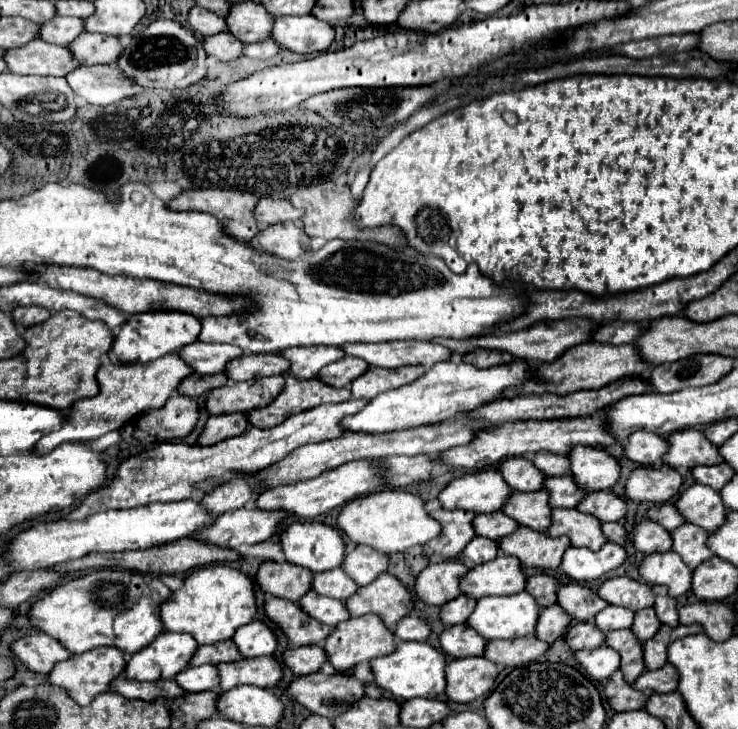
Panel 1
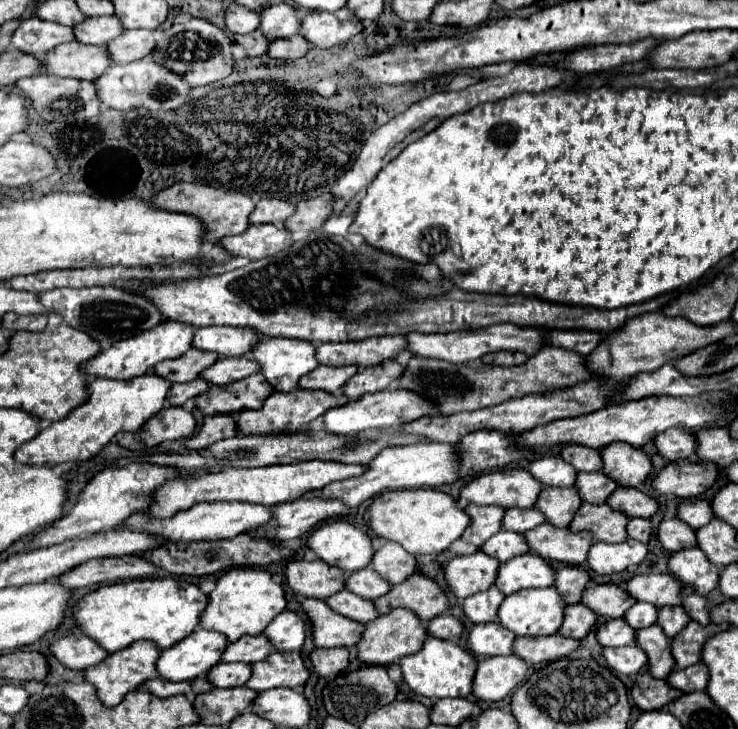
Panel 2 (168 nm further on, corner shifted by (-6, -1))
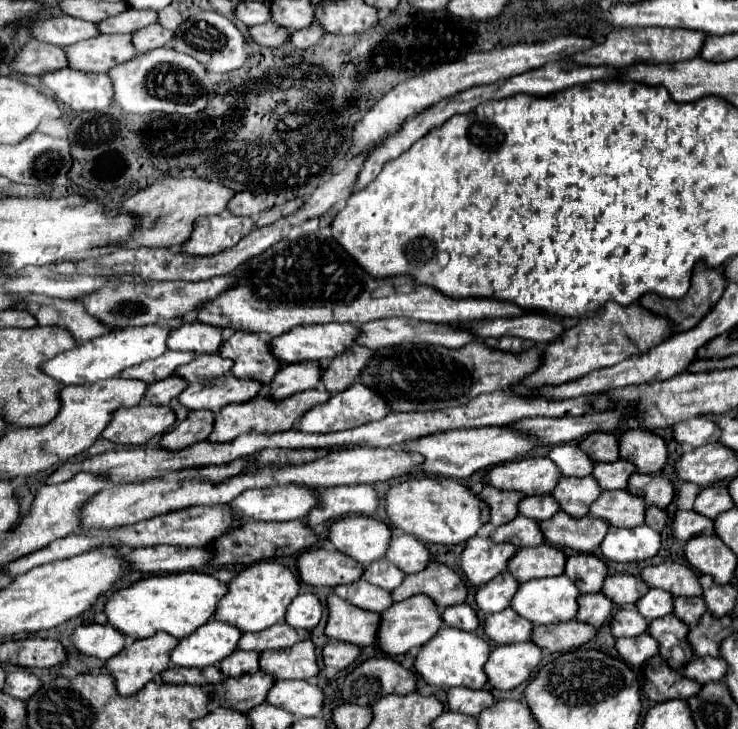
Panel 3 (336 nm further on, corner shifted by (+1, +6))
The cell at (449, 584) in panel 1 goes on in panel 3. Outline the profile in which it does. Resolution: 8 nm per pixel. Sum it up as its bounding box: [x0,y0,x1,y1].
[461,536,517,584]

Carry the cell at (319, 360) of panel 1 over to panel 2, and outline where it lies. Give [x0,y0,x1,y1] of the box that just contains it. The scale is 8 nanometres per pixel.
[250,339,318,391]

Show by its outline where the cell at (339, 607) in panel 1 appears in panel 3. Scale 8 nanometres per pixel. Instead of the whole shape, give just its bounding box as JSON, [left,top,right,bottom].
[335,580,393,612]

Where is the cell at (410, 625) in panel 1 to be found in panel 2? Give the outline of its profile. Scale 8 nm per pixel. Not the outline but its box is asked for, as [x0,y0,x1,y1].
[426,615,462,641]

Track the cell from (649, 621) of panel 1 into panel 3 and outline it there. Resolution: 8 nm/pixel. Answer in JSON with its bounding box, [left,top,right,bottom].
[673,596,707,628]

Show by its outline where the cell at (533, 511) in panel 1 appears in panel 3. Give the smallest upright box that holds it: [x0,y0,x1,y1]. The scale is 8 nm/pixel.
[551,476,601,518]

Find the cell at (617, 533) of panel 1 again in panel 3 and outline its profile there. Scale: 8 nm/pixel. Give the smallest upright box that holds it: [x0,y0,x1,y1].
[645,506,669,532]

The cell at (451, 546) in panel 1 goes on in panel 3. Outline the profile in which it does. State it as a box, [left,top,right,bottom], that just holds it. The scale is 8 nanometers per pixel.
[479,486,525,526]

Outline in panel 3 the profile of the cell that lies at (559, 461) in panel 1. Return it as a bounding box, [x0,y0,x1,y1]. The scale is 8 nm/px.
[581,432,619,462]

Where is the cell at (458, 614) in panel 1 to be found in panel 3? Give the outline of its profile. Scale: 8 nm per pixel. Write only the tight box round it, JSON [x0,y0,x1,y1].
[475,572,519,614]

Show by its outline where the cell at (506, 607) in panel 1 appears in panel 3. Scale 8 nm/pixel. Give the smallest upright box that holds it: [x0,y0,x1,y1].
[513,574,581,624]

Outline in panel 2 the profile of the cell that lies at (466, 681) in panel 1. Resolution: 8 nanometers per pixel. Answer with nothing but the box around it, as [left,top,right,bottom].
[472,655,526,701]

